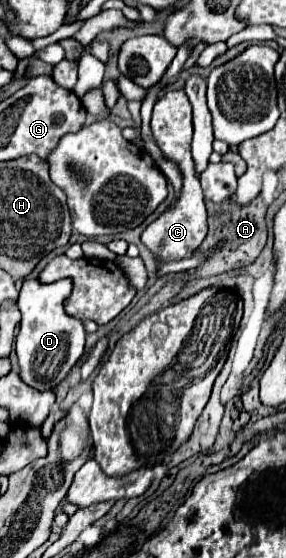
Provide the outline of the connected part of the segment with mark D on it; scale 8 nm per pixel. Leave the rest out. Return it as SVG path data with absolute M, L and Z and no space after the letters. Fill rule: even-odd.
M26 280L20 290L18 308L22 312L20 330L16 336L16 354L20 364L20 380L34 390L54 390L80 360L84 352L84 326L80 320L64 312L64 300L72 292L70 280L58 280L54 284L40 284L38 280Z

